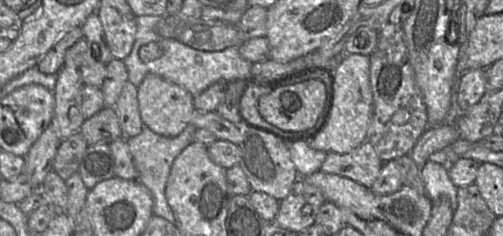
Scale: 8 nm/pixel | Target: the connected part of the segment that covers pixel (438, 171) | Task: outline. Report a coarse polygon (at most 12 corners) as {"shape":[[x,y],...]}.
{"shape":[[427,160],[421,169],[425,194],[446,196],[457,208],[457,187],[447,168]]}

